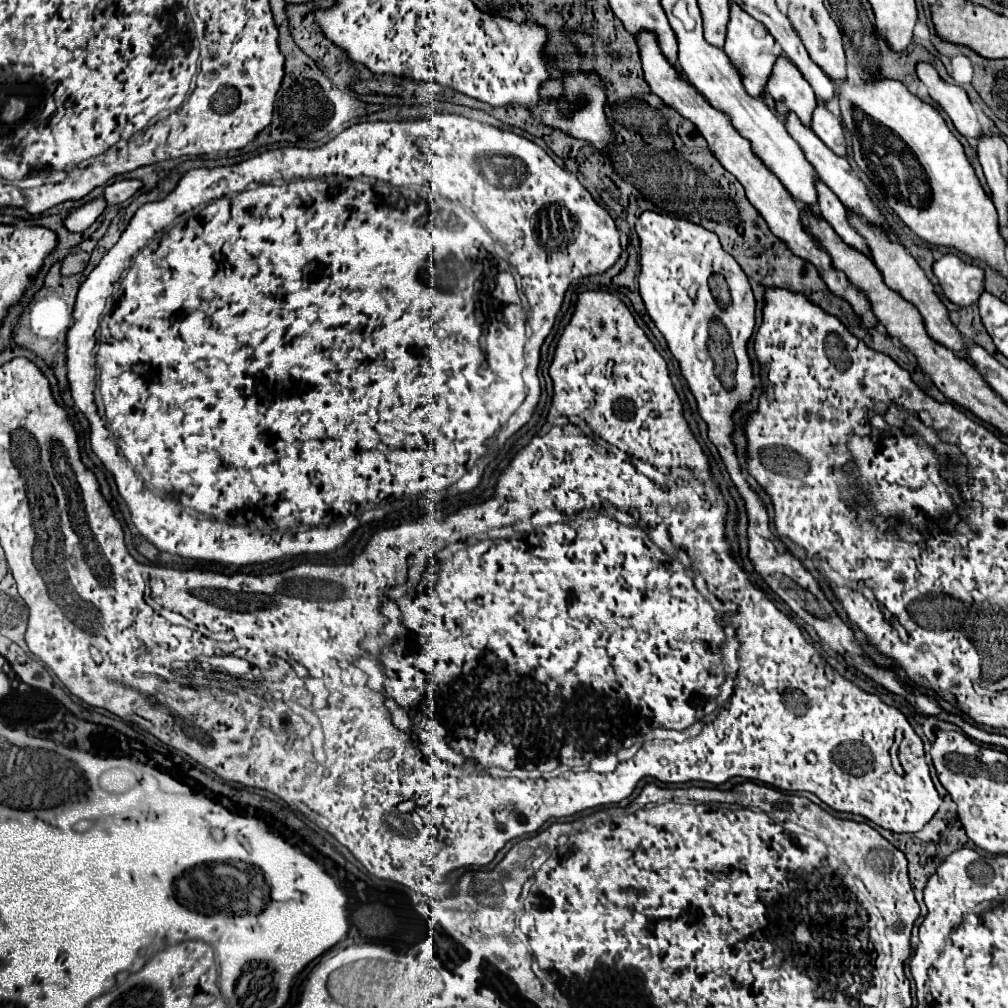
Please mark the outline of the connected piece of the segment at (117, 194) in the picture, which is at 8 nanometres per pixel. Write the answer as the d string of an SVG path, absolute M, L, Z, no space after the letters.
M128 178L116 180L104 188L104 200L106 200L106 204L120 204L120 202L128 200L132 194L136 194L140 190L140 186L142 186L142 182L138 182L138 180L128 180Z

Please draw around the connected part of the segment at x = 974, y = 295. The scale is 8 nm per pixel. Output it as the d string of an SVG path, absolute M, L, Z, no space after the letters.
M944 254L932 266L934 276L938 278L944 296L958 304L970 306L984 292L984 272L976 264L962 262L954 254Z

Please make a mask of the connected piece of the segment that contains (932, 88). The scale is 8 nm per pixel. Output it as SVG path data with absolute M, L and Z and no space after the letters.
M918 62L916 74L926 84L932 100L938 102L942 106L942 110L948 114L948 118L954 122L958 132L968 140L972 138L972 142L974 142L982 134L982 128L980 128L976 112L968 100L968 94L960 86L954 86L954 84L948 84L946 80L942 80L940 74L936 72L936 68L928 62Z

